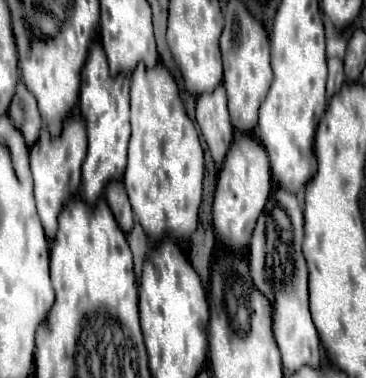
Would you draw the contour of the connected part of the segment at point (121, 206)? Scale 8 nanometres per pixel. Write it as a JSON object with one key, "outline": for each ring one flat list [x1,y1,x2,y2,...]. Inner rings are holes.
{"outline":[[111,180,111,184,107,184,107,188,105,188,105,198,107,198,121,230,129,232,133,226,133,210,127,200,127,192,123,192,123,182]]}

